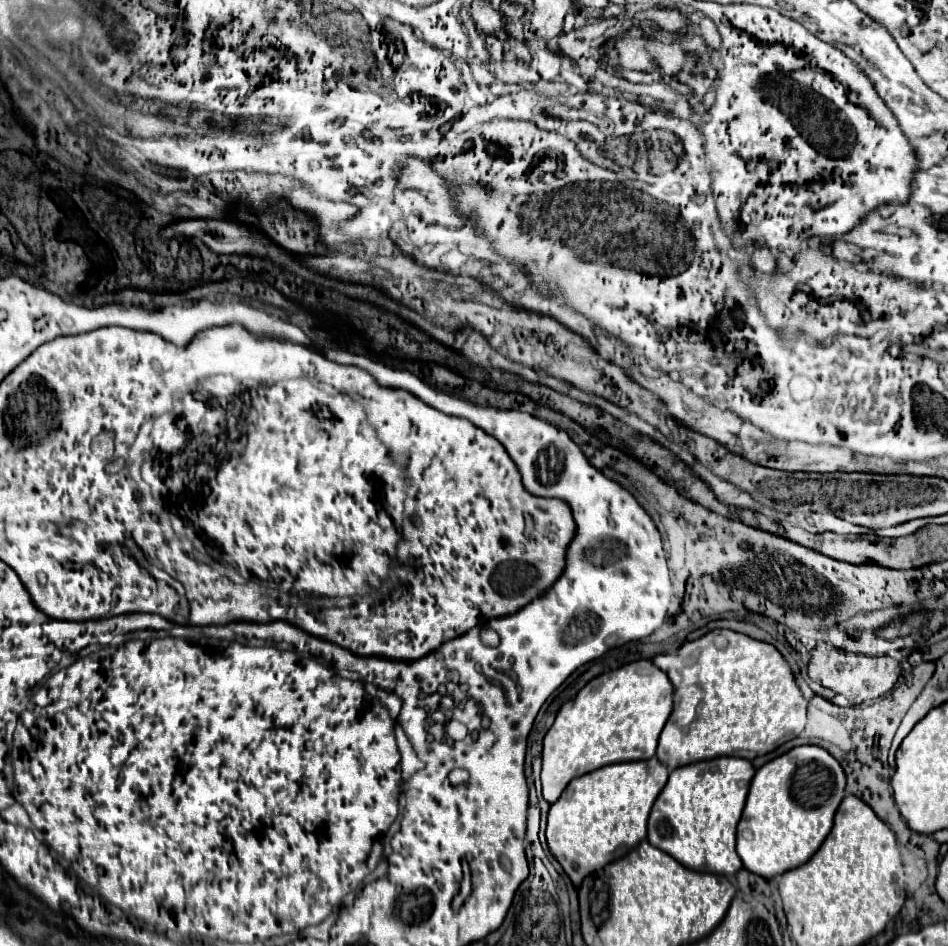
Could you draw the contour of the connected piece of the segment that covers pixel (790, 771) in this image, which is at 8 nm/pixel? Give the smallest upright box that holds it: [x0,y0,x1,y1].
[736,745,846,879]

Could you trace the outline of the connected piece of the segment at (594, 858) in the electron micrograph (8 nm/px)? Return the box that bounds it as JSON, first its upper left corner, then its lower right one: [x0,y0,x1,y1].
[546,757,668,889]

